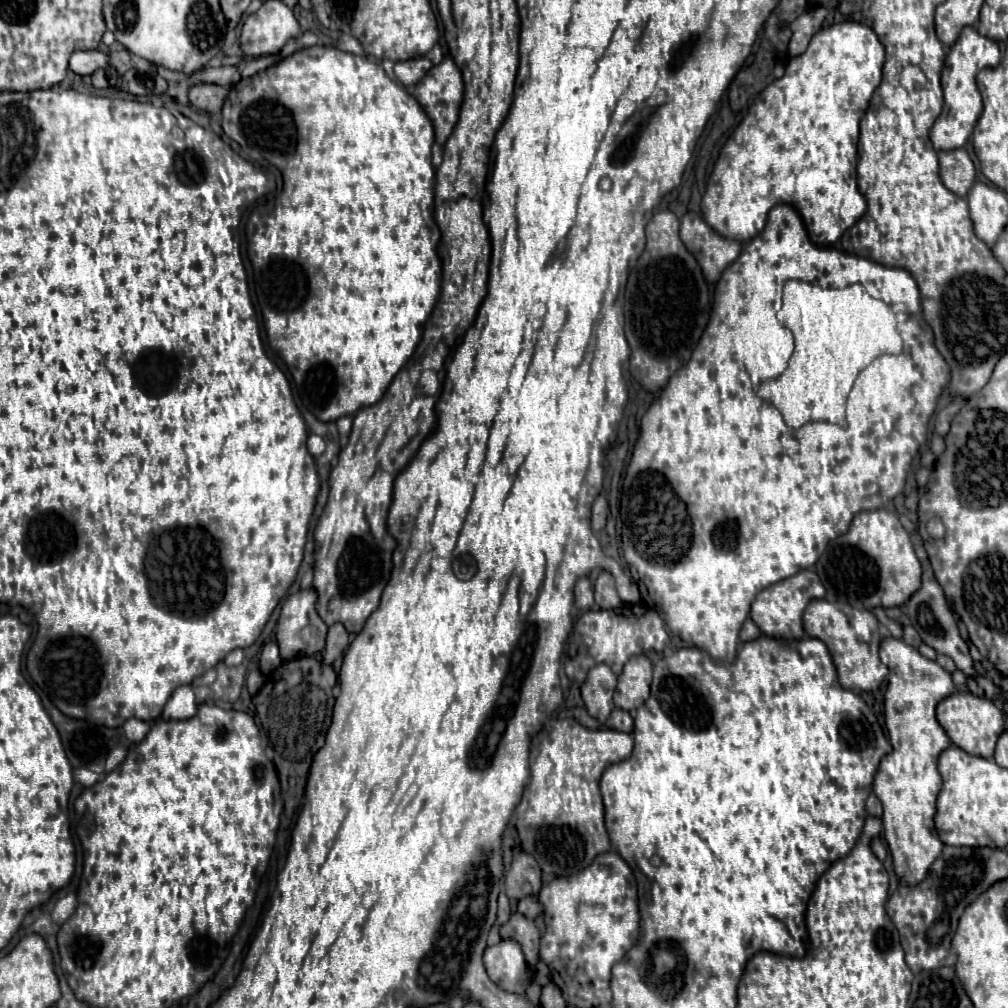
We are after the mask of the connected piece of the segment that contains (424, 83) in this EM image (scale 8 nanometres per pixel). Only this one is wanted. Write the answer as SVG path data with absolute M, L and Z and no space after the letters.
M446 56L442 64L434 66L432 72L428 72L428 76L416 84L414 96L434 124L436 144L444 146L458 122L460 104L464 98L462 76L452 58Z

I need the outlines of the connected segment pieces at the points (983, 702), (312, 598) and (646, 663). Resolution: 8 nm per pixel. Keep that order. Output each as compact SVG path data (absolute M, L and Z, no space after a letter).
M954 692L948 698L940 700L936 706L936 718L952 744L974 756L992 758L996 740L1004 732L1004 714L1000 712L1000 708L996 708L988 698L978 698L970 692Z
M310 586L282 604L278 620L278 644L282 660L298 654L318 654L324 650L328 626L316 612L318 594Z
M646 654L632 656L622 674L618 676L618 688L614 692L614 704L622 710L634 712L650 696L652 682L652 662Z

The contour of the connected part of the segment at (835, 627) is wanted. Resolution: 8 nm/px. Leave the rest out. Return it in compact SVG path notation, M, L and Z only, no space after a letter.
M812 600L812 604L808 604L804 610L804 630L808 636L818 638L828 646L838 670L840 684L844 688L874 692L888 676L888 668L878 658L882 636L878 632L878 620L872 612L853 608L846 602Z

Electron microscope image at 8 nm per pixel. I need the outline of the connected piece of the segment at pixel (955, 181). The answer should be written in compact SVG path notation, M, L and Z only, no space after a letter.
M964 148L940 152L940 178L948 190L952 190L958 196L966 196L968 190L974 184L976 168Z

